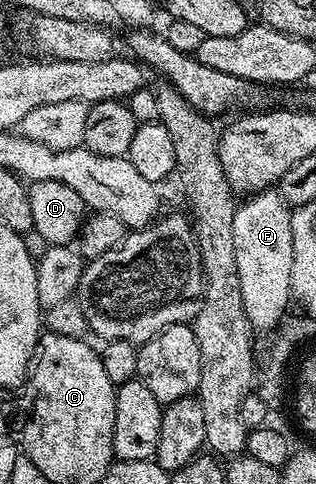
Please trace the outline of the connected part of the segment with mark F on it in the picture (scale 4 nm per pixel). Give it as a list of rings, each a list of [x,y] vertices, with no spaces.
[[[273,188],[246,197],[242,202],[245,203],[242,206],[240,203],[233,212],[231,236],[235,244],[235,268],[239,272],[239,292],[243,292],[243,308],[247,312],[247,320],[254,331],[273,329],[276,331],[290,309],[288,308],[289,298],[294,297],[291,268],[295,260],[295,252],[291,236],[291,220],[293,219],[291,207],[283,200],[280,192]]]

